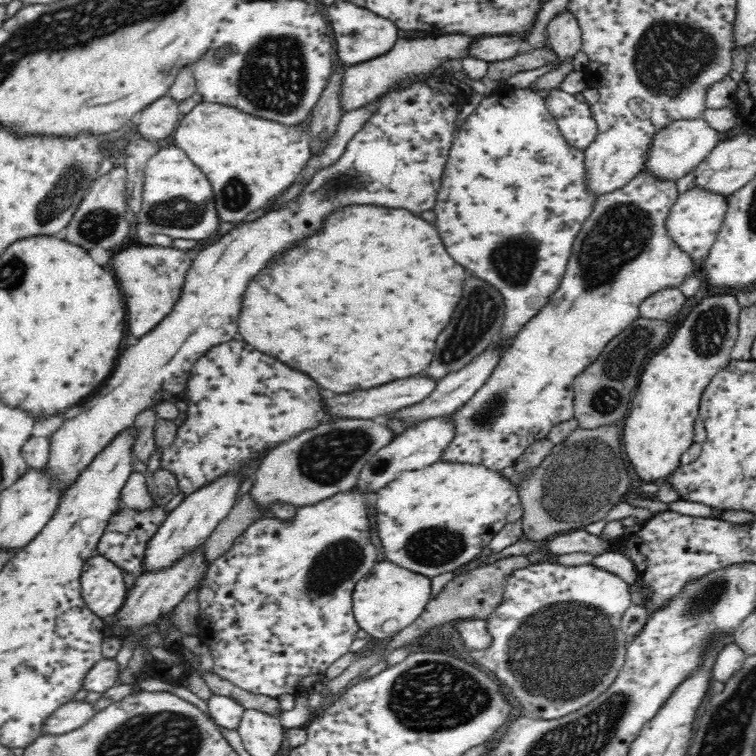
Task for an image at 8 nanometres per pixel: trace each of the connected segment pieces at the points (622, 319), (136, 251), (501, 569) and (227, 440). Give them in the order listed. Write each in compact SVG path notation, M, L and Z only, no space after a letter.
M642 170L640 174L636 175L632 180L628 181L622 188L612 190L600 194L597 198L592 214L588 220L583 224L580 232L577 234L575 243L571 248L570 260L568 261L563 279L561 280L559 289L552 293L548 304L540 309L533 319L530 319L522 331L516 335L514 344L508 348L508 352L502 356L499 364L494 368L492 375L488 381L478 389L472 398L462 406L458 411L454 412L454 421L456 421L455 428L456 436L448 445L448 448L442 453L441 458L448 462L472 462L472 464L483 464L486 468L494 468L502 470L506 466L512 466L518 457L521 457L529 446L538 440L547 438L550 429L557 424L567 422L574 417L574 399L575 392L573 382L586 367L594 364L603 352L604 347L608 346L610 341L618 336L625 328L628 328L632 322L639 317L640 305L649 296L669 288L679 288L683 282L692 277L697 276L696 273L700 267L696 266L697 260L692 258L687 252L684 252L678 244L676 244L667 231L668 213L671 211L672 205L678 198L678 185L676 180L668 180L667 178L657 178L655 174L651 174L648 170Z
M138 245L118 252L112 258L112 268L124 292L128 306L127 333L142 338L154 330L175 307L180 298L192 258L186 251L170 247Z
M510 556L492 564L484 565L483 568L471 566L464 571L458 572L458 576L452 579L436 598L428 601L419 619L410 624L410 626L403 628L398 634L395 634L380 653L386 658L397 648L406 646L422 637L427 630L452 620L471 618L486 621L488 616L491 616L492 612L500 604L511 572L526 568L528 565L528 556Z
M234 339L230 342L218 344L216 347L208 349L205 356L202 356L192 366L187 388L182 393L182 397L185 398L187 403L186 412L188 414L186 414L186 419L183 420L184 423L177 427L176 436L172 441L172 444L169 447L160 450L159 468L176 476L180 493L183 493L183 496L185 497L206 488L206 486L210 486L212 482L216 482L216 480L220 480L220 478L224 478L224 476L237 476L237 478L241 480L241 483L245 482L248 479L245 473L247 468L251 467L251 464L258 457L264 458L268 451L271 451L278 445L289 441L291 438L294 438L303 432L310 431L322 424L328 424L328 422L336 422L336 420L342 419L342 417L334 417L334 415L332 415L332 411L330 411L328 405L326 405L325 395L328 395L328 393L322 391L322 388L320 388L310 376L306 376L304 372L299 372L288 367L284 362L280 362L280 360L268 356L268 354L259 352L259 350L256 350L256 348L253 348L250 344L245 343L245 341L236 341L236 339Z

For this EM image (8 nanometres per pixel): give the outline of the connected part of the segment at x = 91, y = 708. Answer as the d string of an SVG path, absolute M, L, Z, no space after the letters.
M72 700L63 704L44 723L43 734L64 734L84 726L98 712L95 702Z

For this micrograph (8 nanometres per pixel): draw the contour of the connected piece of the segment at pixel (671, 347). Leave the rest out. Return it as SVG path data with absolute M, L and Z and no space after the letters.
M712 292L692 306L674 338L645 364L631 398L629 414L621 423L626 458L644 482L672 476L681 465L682 454L694 443L694 422L699 418L704 389L732 360L740 313L735 293Z

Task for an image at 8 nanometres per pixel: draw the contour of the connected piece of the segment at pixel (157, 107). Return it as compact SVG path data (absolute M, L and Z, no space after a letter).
M168 95L140 111L136 119L140 136L153 144L166 140L176 130L179 122L178 105Z

